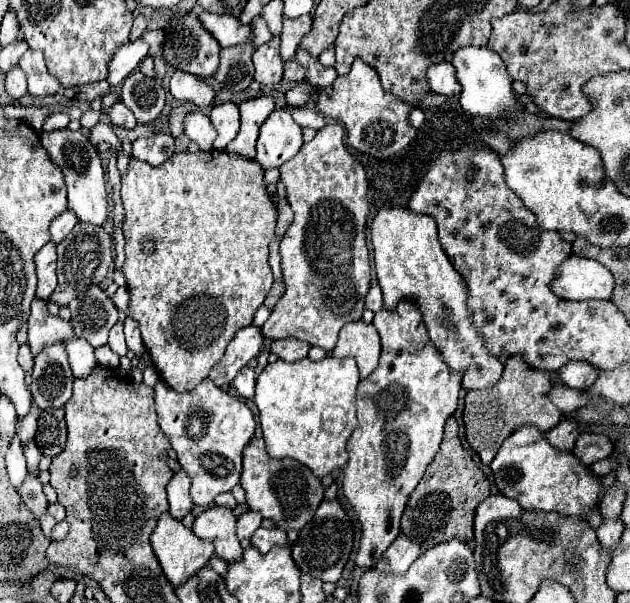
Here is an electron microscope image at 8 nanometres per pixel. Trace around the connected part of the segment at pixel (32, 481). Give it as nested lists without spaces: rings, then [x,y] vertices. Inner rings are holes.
[[[26,474],[26,478],[20,484],[18,492],[22,496],[22,502],[36,514],[36,518],[40,518],[46,512],[48,502],[46,502],[46,498],[42,494],[42,484],[40,484],[36,474]]]

